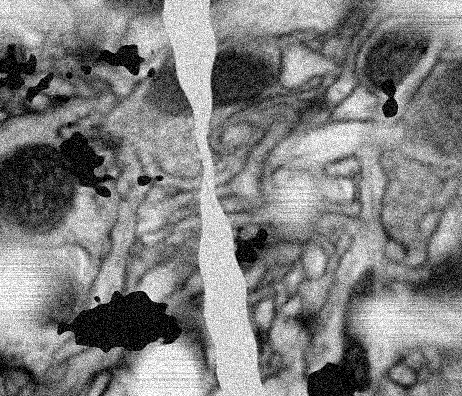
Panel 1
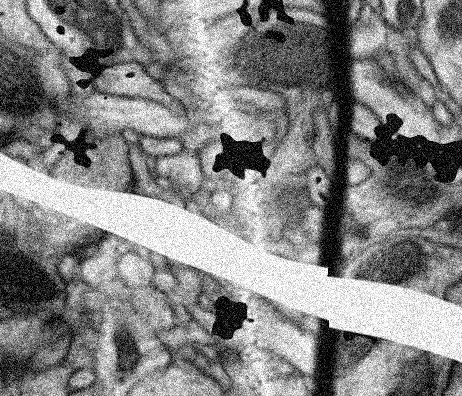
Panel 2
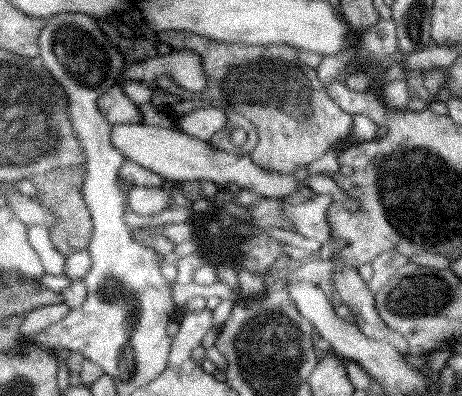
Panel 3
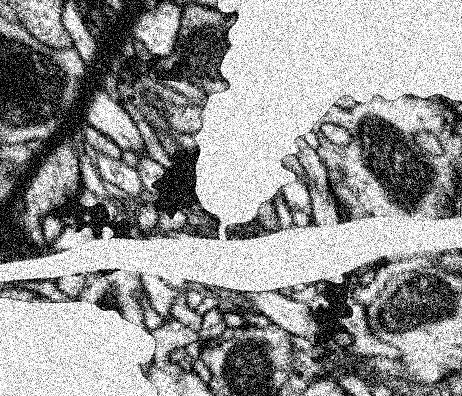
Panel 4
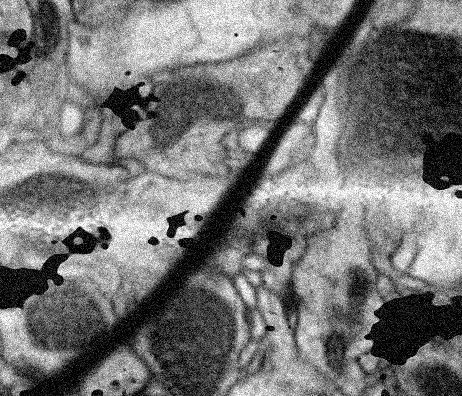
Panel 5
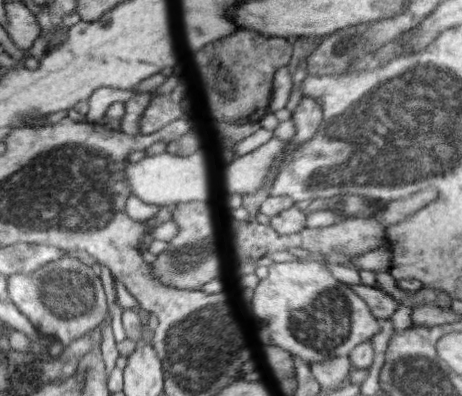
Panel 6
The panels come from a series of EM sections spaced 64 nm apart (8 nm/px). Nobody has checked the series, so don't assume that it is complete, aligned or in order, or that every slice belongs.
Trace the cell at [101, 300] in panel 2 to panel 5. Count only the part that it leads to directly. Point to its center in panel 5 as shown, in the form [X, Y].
[385, 285]

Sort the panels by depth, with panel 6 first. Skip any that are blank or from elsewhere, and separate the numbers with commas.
6, 5, 3, 1, 4, 2

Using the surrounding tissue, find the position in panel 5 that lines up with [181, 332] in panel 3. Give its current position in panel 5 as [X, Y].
[284, 317]

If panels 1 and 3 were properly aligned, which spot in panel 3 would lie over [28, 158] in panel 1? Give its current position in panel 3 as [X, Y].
[422, 164]

